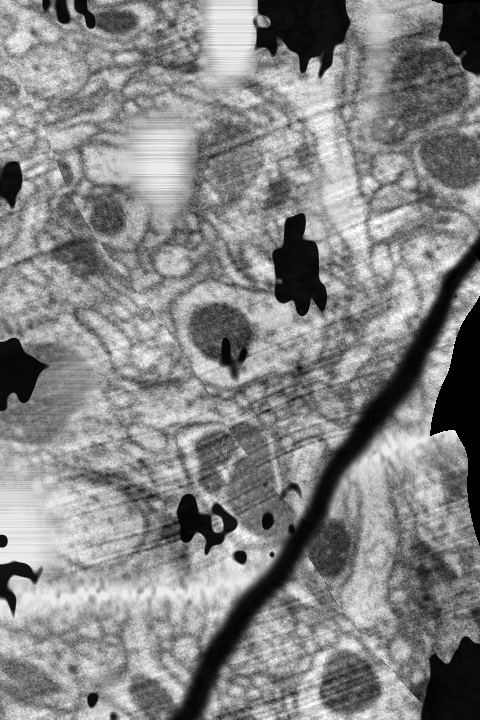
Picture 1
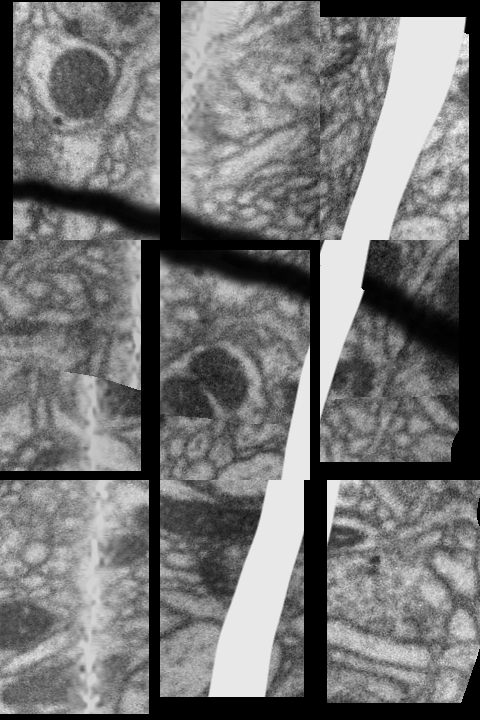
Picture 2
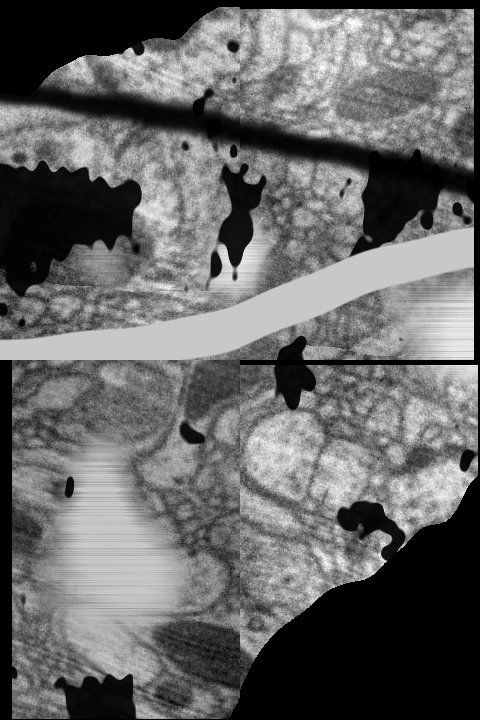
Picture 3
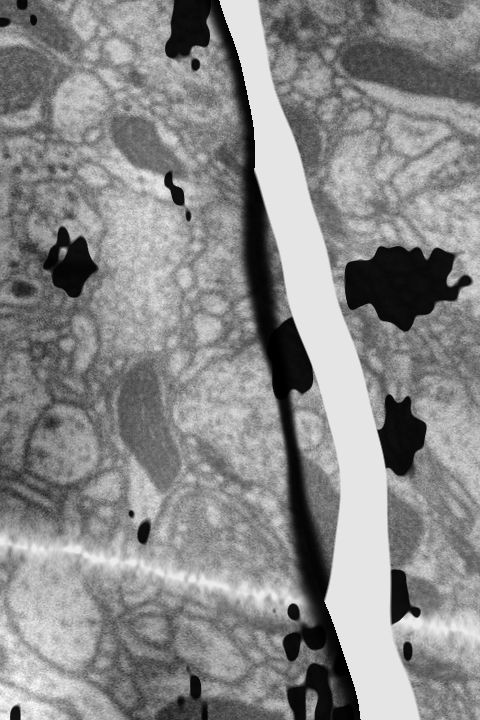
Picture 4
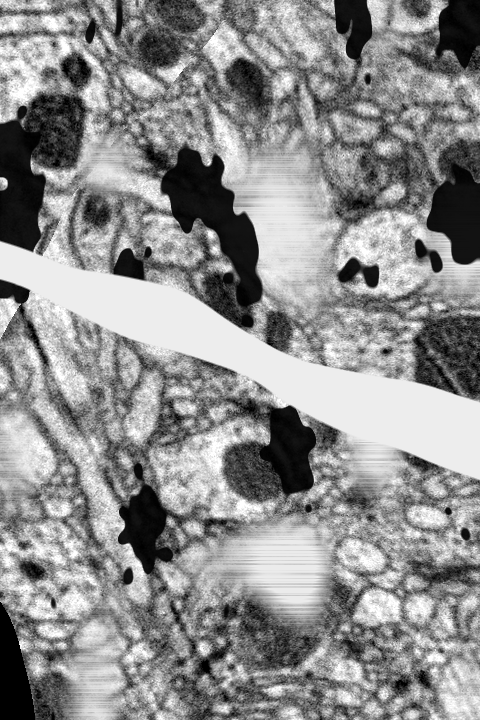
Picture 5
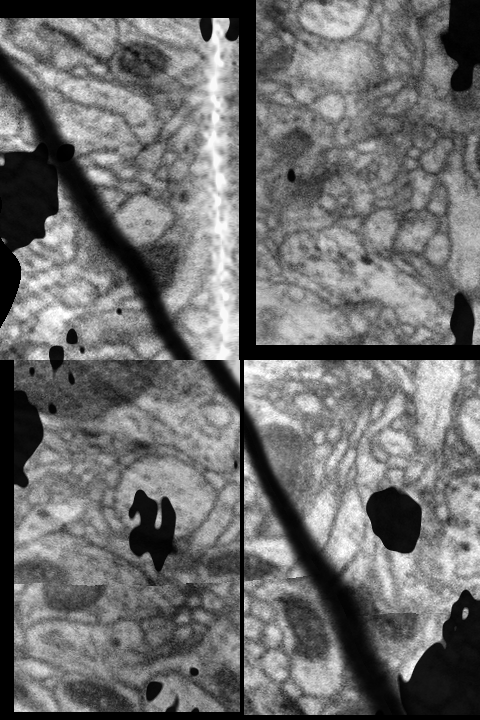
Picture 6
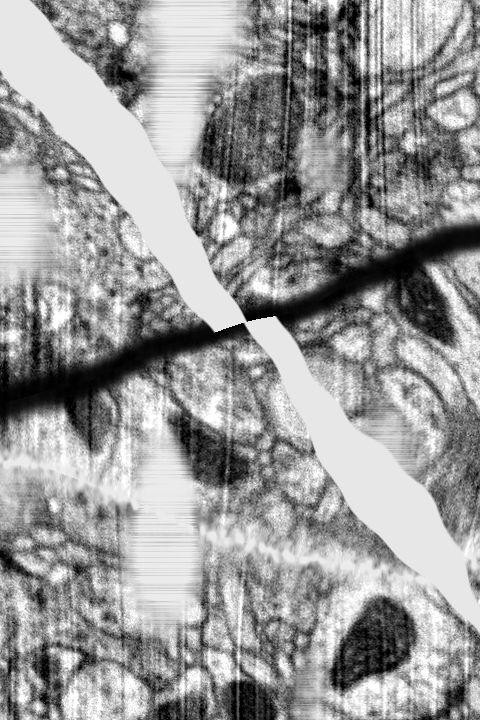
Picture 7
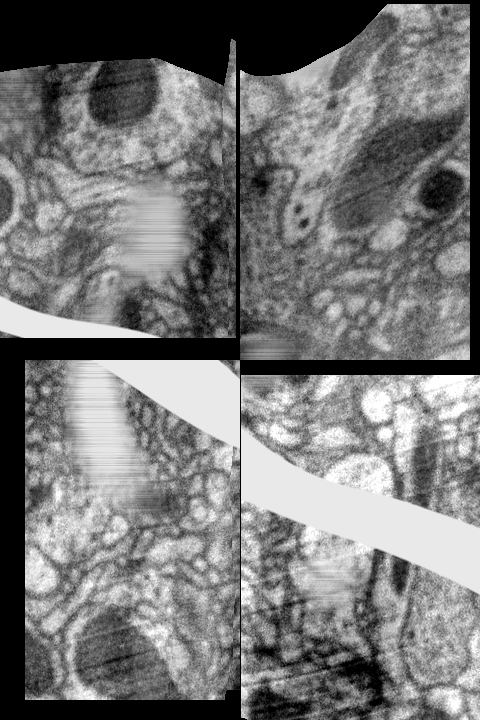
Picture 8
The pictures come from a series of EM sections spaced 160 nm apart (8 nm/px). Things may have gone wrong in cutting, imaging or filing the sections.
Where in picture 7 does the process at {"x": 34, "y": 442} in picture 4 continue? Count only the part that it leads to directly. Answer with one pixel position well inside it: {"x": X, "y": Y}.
{"x": 55, "y": 427}

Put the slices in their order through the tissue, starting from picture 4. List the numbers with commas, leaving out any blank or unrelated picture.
4, 3, 8, 2, 6, 1, 5, 7

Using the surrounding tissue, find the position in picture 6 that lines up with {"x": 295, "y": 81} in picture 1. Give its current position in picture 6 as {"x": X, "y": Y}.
{"x": 369, "y": 81}

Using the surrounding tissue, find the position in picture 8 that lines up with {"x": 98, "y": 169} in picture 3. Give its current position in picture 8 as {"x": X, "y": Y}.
{"x": 310, "y": 159}

